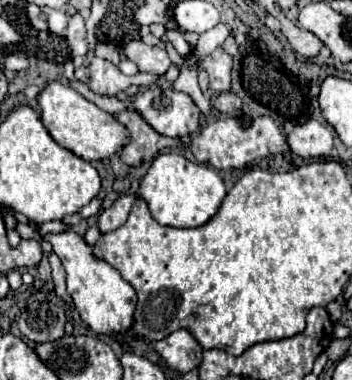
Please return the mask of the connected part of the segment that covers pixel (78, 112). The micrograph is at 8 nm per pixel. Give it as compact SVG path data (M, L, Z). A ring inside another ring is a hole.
M59 80L49 82L41 90L37 100L39 100L39 110L41 110L41 122L51 134L51 138L59 146L71 150L75 156L83 160L89 160L89 162L105 160L129 142L125 128L121 128L121 124L109 112L97 108L93 102L85 100L75 88L65 86Z

